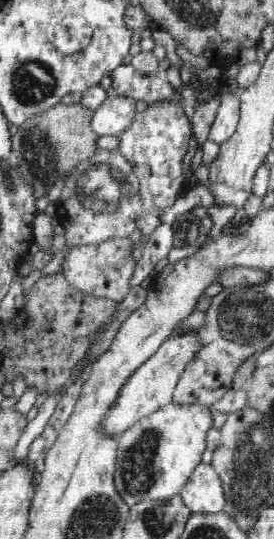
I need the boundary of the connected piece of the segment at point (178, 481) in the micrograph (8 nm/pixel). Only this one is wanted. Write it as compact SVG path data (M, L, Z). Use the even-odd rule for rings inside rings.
M169 401L155 412L148 414L141 422L135 423L118 441L116 446L117 470L115 485L123 499L133 506L145 499L168 499L180 492L195 468L199 466L208 446L208 436L215 426L212 405L202 402L179 403Z

